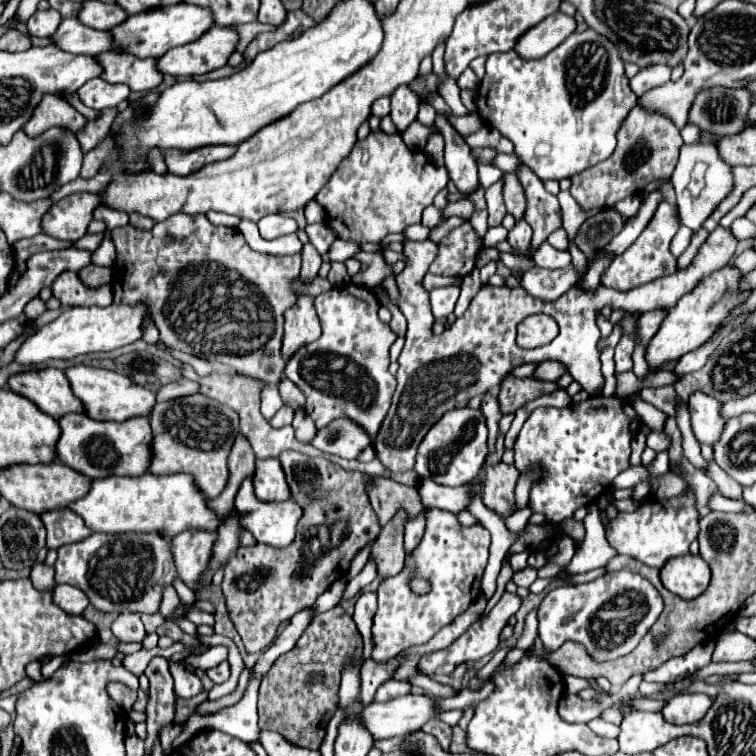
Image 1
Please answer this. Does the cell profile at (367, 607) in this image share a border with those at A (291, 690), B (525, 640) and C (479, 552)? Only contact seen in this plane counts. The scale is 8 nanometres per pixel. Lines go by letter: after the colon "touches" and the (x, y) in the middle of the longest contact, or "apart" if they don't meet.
A: touches (360, 635)
B: apart
C: touches (372, 627)

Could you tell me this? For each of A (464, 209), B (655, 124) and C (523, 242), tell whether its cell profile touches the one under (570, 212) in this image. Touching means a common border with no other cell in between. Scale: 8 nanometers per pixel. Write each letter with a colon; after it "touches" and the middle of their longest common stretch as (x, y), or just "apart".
A: apart
B: touches (572, 196)
C: apart

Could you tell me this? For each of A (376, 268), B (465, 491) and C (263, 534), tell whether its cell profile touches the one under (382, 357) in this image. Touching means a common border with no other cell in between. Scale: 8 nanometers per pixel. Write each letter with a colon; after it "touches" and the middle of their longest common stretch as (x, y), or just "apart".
A: touches (361, 286)
B: apart
C: apart

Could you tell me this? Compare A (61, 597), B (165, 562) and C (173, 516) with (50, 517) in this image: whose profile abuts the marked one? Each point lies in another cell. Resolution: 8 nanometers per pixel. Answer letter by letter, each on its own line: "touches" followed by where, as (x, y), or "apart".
A: apart
B: touches (75, 542)
C: touches (80, 517)

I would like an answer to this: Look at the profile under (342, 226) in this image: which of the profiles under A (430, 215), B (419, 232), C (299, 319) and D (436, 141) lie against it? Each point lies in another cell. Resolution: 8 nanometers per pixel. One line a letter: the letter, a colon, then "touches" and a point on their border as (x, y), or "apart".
A: touches (422, 213)
B: touches (410, 225)
C: apart
D: touches (431, 161)

